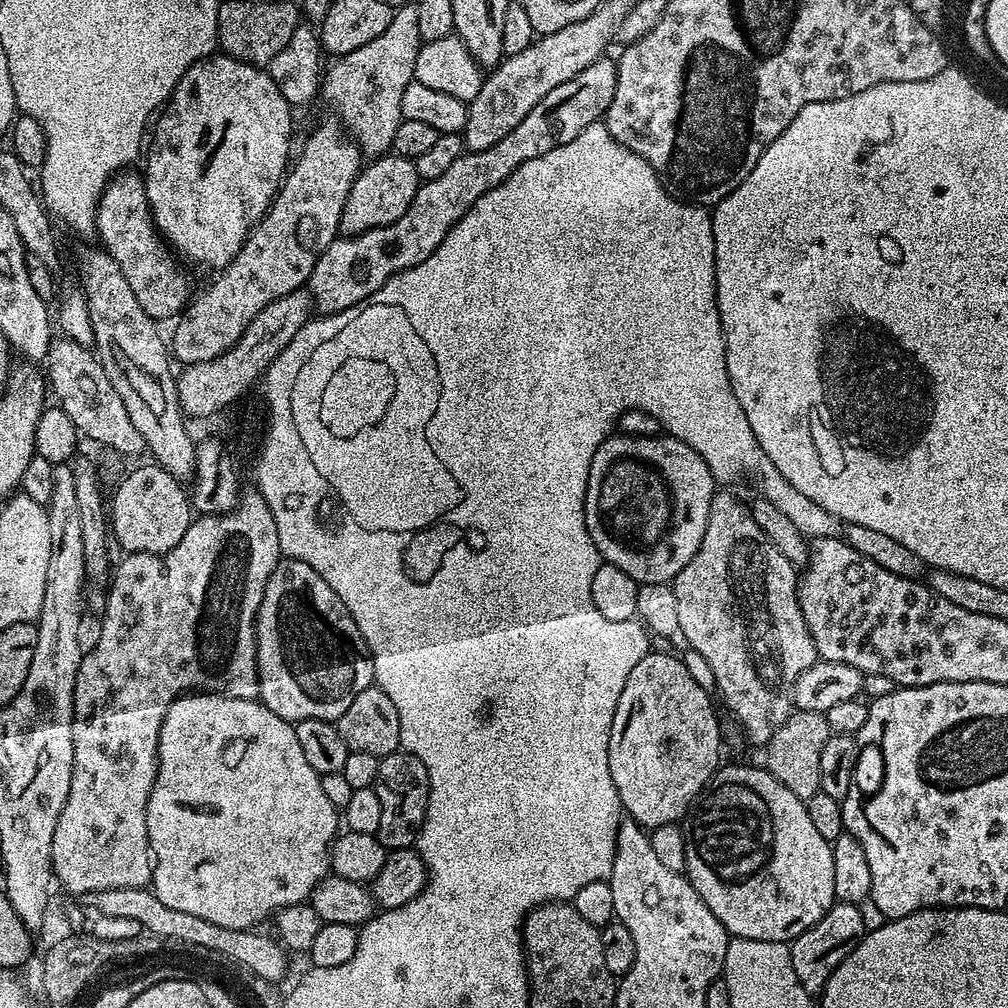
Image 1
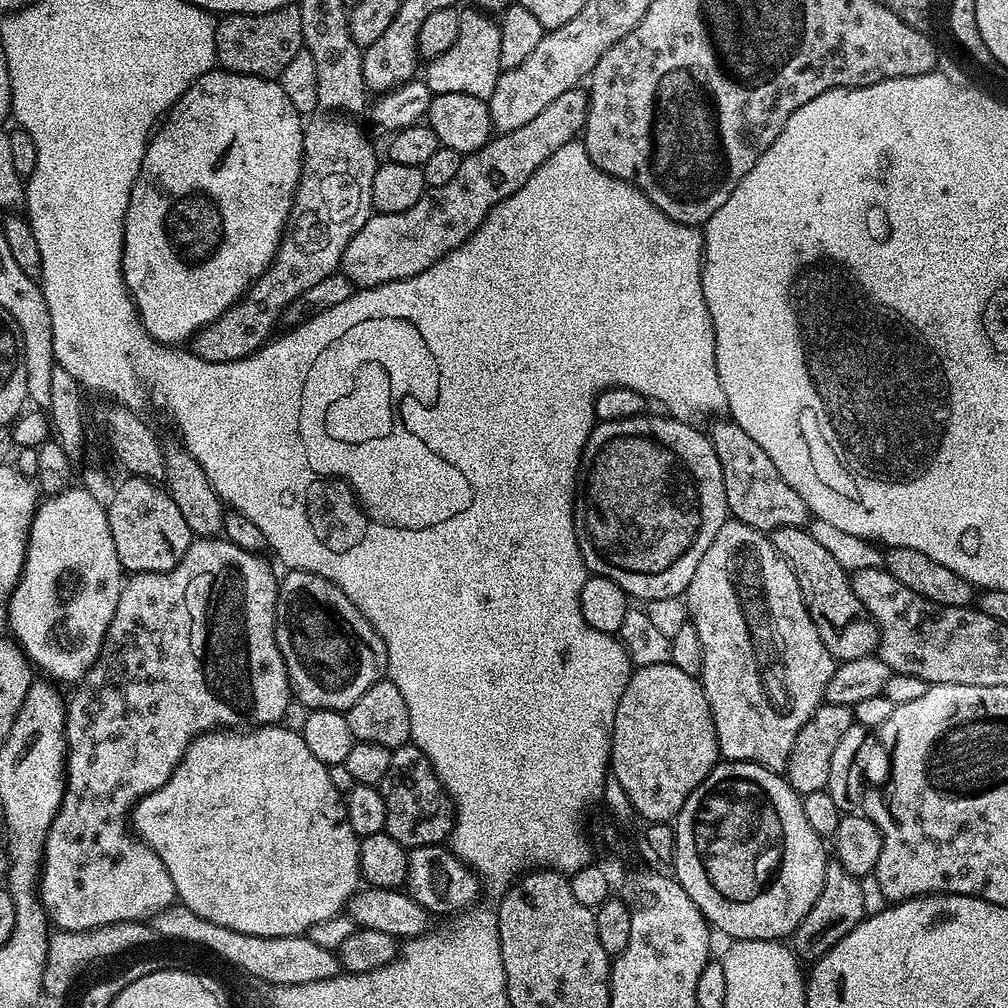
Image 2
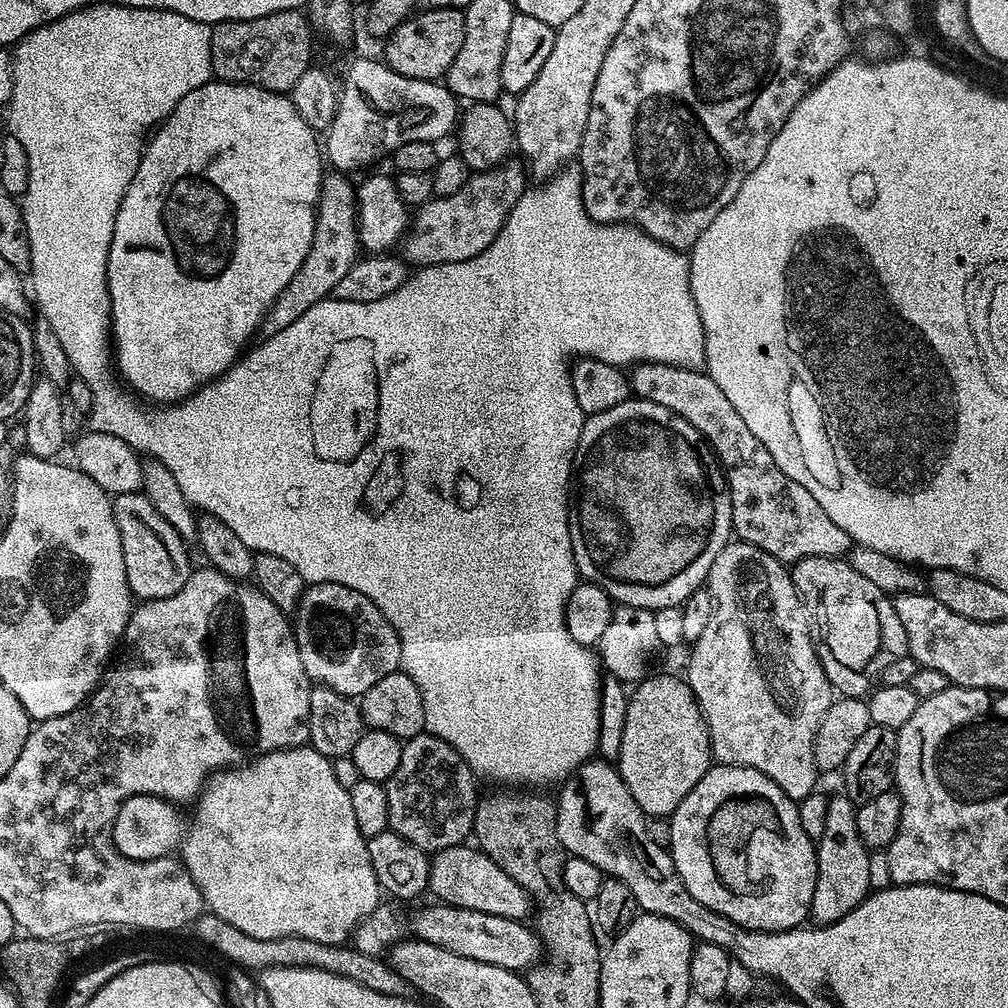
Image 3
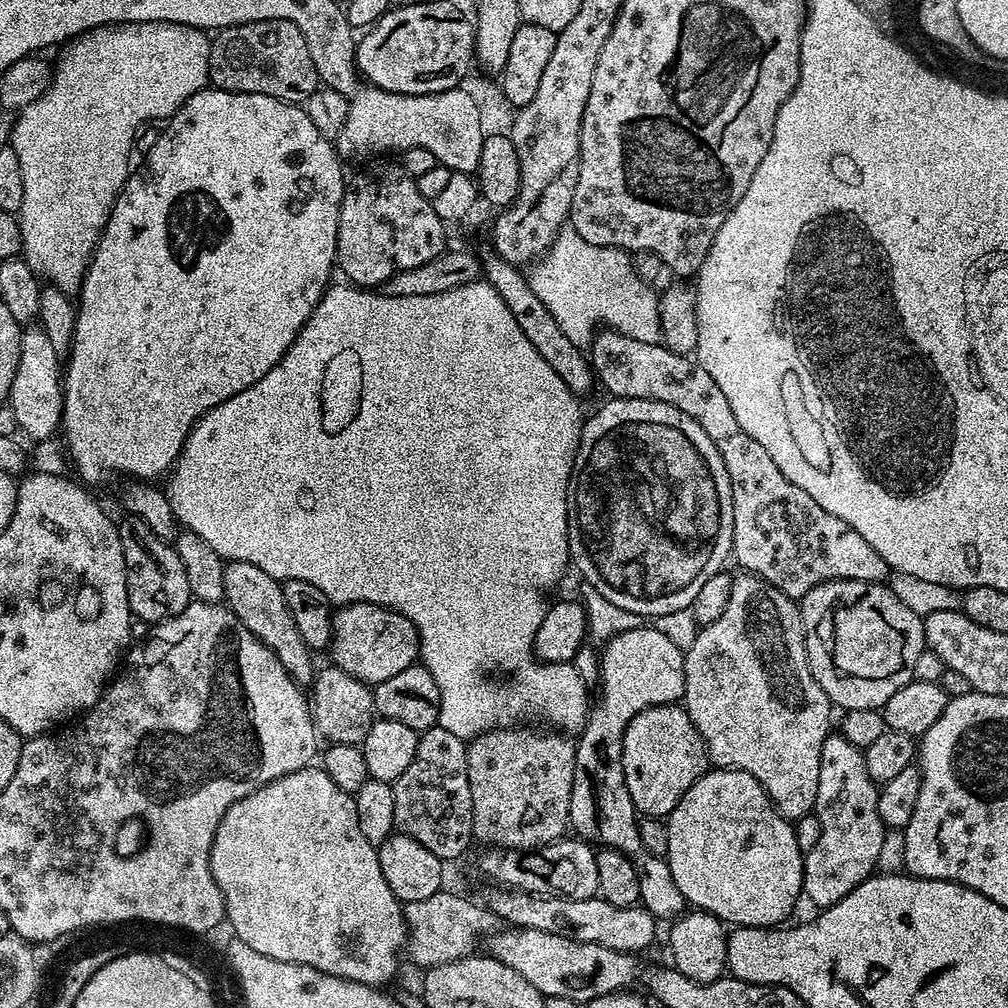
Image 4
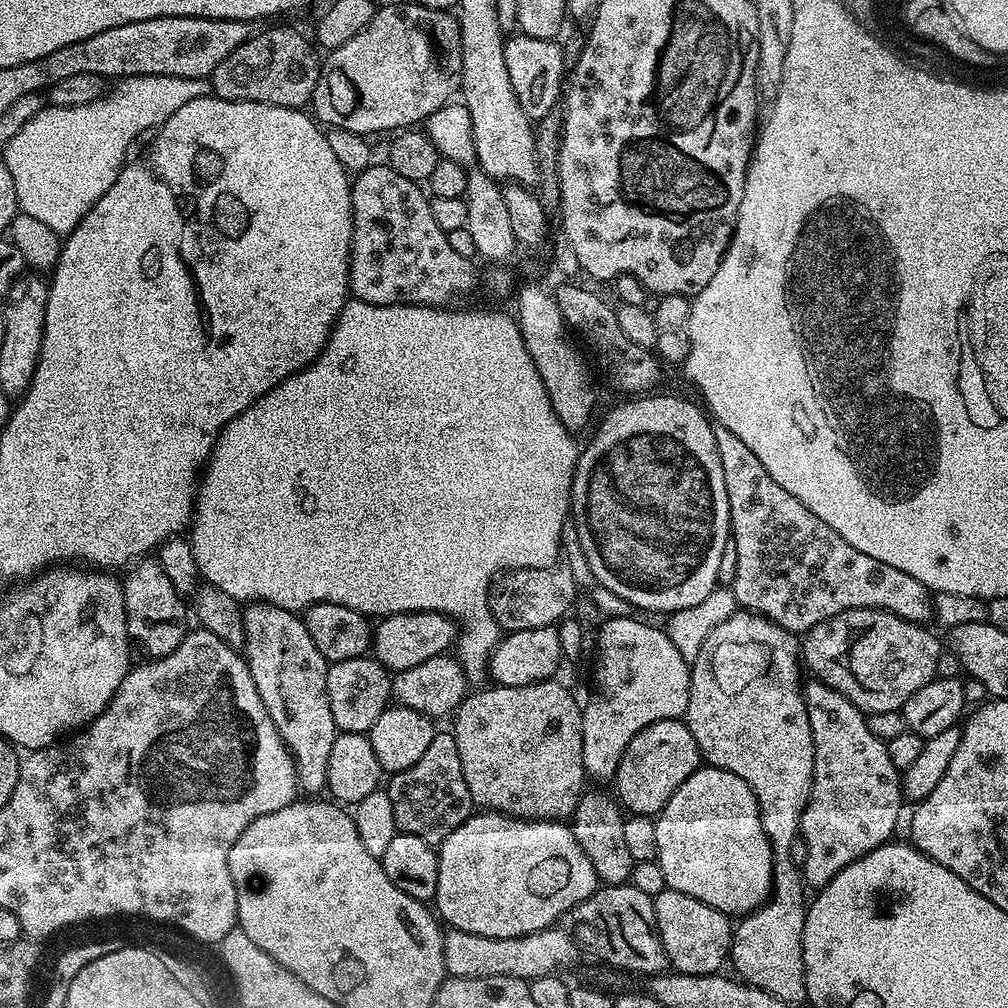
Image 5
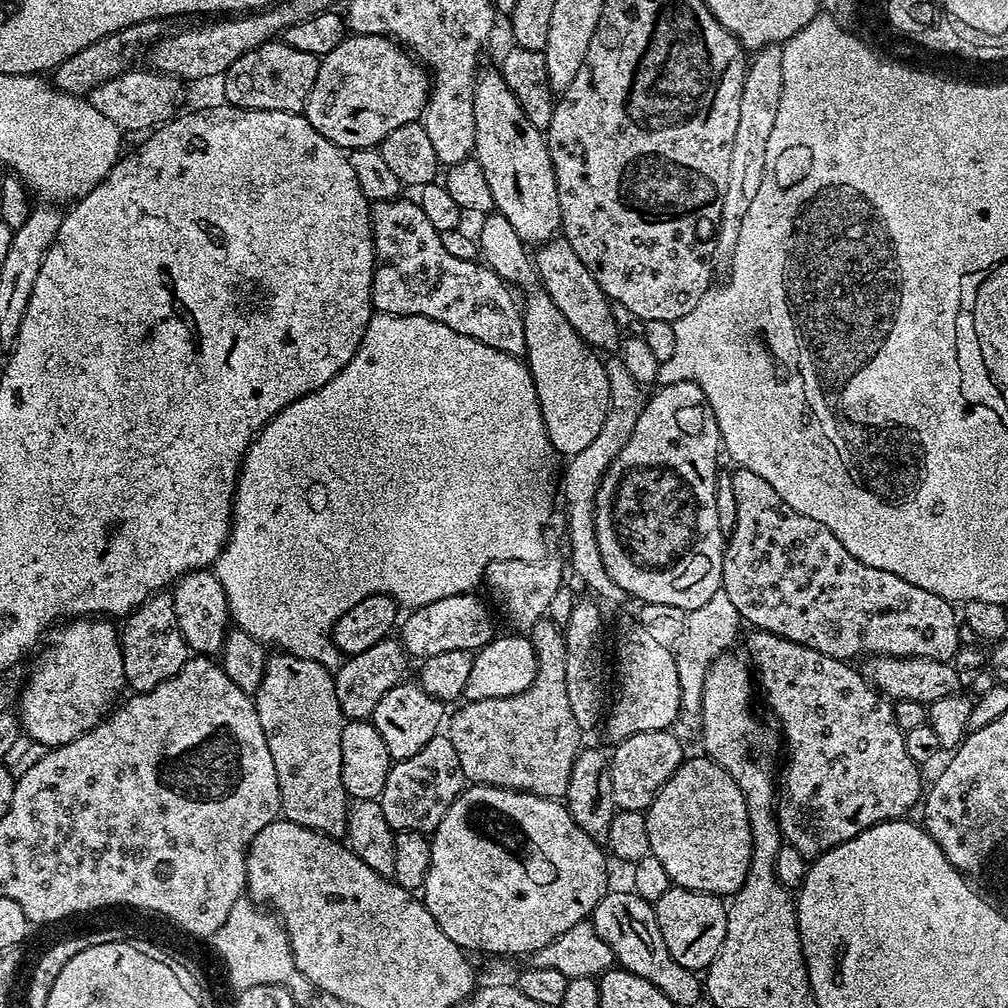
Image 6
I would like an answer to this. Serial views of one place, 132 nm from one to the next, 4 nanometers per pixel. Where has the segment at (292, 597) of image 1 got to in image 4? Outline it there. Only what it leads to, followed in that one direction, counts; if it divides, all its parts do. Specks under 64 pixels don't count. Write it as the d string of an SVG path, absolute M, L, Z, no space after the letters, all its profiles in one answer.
M359 600L333 611L331 652L331 663L335 667L346 670L346 674L358 678L366 685L375 686L417 663L420 635L410 618L377 604Z

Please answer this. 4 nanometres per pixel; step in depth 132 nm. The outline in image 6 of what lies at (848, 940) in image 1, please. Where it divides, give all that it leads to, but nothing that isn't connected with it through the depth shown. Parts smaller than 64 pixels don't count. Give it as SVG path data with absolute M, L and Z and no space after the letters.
M752 630L749 633L749 657L747 656L747 659L758 677L759 687L760 684L764 687L764 700L768 703L769 710L776 715L776 720L780 723L781 729L779 728L779 731L782 733L783 743L784 740L788 743L788 761L782 764L782 795L776 805L776 821L780 824L780 835L786 843L800 851L804 857L815 858L824 852L829 852L834 846L862 834L862 830L866 830L870 826L878 826L887 820L899 820L907 817L910 806L914 806L914 802L922 799L922 788L920 792L922 768L921 765L914 762L914 758L910 758L910 754L906 750L905 733L894 718L893 701L877 692L874 685L864 677L863 671L859 667L853 666L849 661L839 660L830 654L822 654L818 650L810 650L810 646L790 642L786 638L775 636L769 632Z

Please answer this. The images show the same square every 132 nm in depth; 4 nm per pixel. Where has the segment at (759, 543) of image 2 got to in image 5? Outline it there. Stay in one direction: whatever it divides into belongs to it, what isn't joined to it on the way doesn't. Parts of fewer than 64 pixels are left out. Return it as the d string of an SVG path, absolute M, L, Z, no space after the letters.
M737 610L730 618L726 618L726 622L722 622L722 626L715 626L714 630L710 631L709 637L706 638L702 648L698 651L696 660L691 661L690 671L692 677L690 678L690 690L688 691L688 705L682 717L690 730L690 734L694 734L696 744L700 748L701 757L713 768L721 768L727 772L738 774L738 778L742 778L742 782L746 782L746 786L750 786L750 790L756 796L758 810L762 818L762 828L766 830L766 838L772 847L772 890L768 899L759 908L748 913L735 925L732 933L730 964L736 967L737 973L735 972L735 975L743 983L754 986L758 990L764 990L766 994L774 994L774 998L782 998L782 1002L786 1002L790 1006L796 1006L799 1000L803 1001L808 995L806 978L804 977L804 923L808 913L808 904L806 903L806 896L804 900L806 885L801 865L796 864L795 861L789 858L788 851L793 842L800 836L800 819L804 813L804 807L808 805L810 790L812 789L814 750L816 749L812 741L808 708L804 704L805 685L800 684L800 668L802 672L802 644L793 633L787 632L785 628L778 626L765 616L759 616L757 612Z

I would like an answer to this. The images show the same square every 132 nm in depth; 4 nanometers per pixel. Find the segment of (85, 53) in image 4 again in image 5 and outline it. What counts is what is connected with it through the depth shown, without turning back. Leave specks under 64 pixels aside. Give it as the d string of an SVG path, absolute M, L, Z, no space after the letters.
M126 76L115 81L116 89L109 91L99 100L86 106L70 106L69 108L54 108L46 106L6 146L2 153L2 162L10 166L10 175L14 177L14 190L18 194L20 211L30 214L30 218L38 218L38 222L46 222L50 230L67 234L73 232L78 222L89 210L114 186L120 169L126 163L129 155L128 147L136 140L139 132L148 127L165 124L186 102L199 96L207 96L210 84L207 79L191 80L177 76Z

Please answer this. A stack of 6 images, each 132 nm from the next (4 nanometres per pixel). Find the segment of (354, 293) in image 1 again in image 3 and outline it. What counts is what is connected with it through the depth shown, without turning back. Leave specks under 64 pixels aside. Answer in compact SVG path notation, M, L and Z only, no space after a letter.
M509 159L496 168L491 168L489 172L469 175L458 194L438 196L427 204L419 205L402 240L403 259L412 266L427 266L462 262L466 258L482 254L482 250L486 250L486 246L498 238L510 210L526 190L524 168L519 164L521 161L515 159Z

